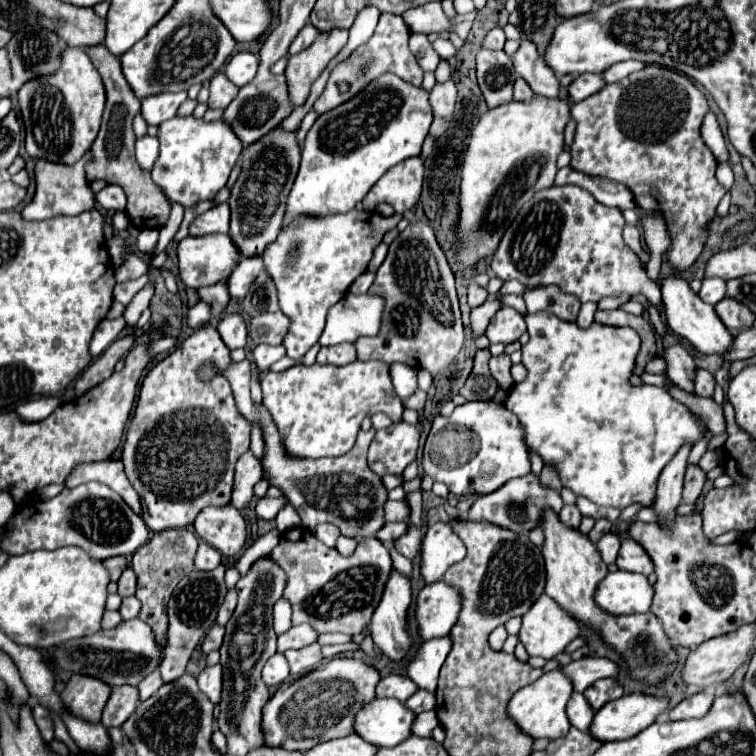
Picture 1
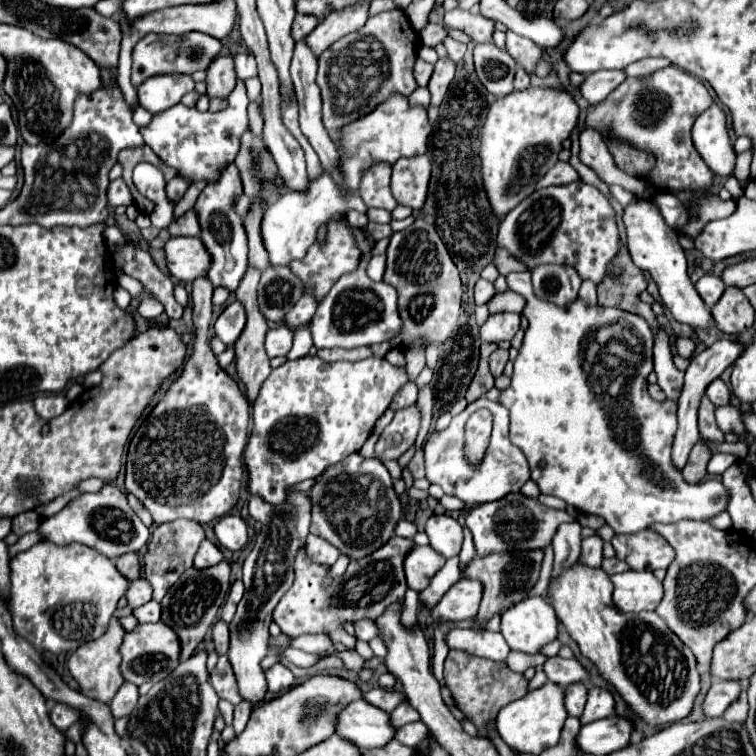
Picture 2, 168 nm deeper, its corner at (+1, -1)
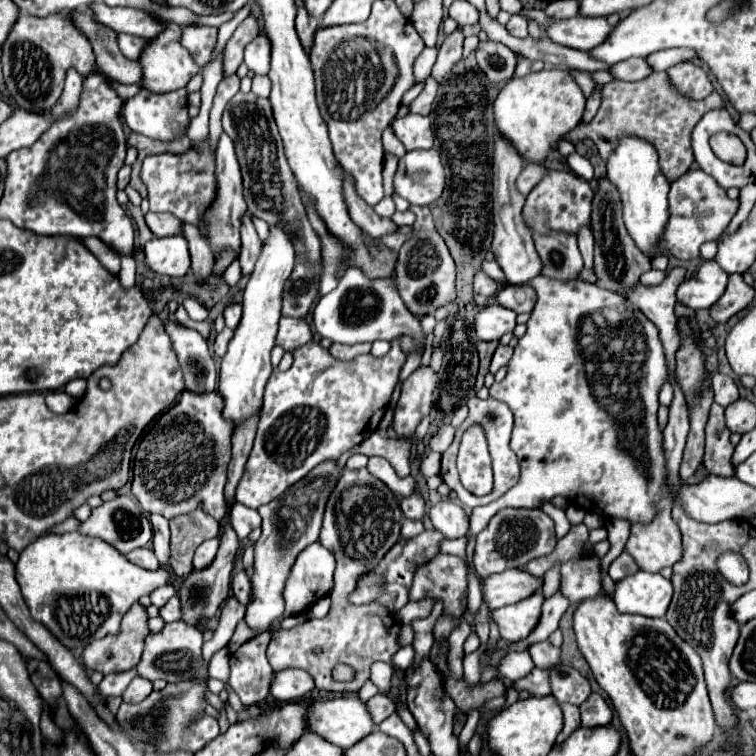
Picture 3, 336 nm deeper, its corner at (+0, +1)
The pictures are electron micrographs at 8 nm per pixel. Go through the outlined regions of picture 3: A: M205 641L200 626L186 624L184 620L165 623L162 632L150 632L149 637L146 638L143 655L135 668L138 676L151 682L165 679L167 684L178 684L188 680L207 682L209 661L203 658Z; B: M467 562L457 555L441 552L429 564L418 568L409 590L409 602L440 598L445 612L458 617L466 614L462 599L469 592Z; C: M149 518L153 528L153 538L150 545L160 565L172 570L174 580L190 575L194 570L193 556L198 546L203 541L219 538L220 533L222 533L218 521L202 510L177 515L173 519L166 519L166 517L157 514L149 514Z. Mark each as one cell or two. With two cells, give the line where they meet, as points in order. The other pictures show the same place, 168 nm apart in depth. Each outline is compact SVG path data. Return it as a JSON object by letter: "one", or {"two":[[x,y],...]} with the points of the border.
{"A":"one","B":"one","C":{"two":[[169,519],[169,543],[169,567]]}}

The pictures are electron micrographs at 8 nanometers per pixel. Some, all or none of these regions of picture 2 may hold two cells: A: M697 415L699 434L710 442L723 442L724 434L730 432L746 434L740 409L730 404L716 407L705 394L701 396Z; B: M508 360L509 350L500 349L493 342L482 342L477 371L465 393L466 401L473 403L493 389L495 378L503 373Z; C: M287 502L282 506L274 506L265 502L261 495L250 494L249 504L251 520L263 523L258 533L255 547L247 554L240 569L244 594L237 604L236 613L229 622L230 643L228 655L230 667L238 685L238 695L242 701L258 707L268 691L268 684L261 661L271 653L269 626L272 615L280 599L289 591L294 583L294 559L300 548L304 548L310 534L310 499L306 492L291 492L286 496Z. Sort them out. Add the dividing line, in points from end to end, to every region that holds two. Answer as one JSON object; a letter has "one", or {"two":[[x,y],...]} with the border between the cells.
{"A":{"two":[[716,407],[713,410],[714,419],[718,429],[723,434]]},"B":{"two":[[497,347],[489,355],[488,361],[489,371],[495,377]]},"C":"one"}

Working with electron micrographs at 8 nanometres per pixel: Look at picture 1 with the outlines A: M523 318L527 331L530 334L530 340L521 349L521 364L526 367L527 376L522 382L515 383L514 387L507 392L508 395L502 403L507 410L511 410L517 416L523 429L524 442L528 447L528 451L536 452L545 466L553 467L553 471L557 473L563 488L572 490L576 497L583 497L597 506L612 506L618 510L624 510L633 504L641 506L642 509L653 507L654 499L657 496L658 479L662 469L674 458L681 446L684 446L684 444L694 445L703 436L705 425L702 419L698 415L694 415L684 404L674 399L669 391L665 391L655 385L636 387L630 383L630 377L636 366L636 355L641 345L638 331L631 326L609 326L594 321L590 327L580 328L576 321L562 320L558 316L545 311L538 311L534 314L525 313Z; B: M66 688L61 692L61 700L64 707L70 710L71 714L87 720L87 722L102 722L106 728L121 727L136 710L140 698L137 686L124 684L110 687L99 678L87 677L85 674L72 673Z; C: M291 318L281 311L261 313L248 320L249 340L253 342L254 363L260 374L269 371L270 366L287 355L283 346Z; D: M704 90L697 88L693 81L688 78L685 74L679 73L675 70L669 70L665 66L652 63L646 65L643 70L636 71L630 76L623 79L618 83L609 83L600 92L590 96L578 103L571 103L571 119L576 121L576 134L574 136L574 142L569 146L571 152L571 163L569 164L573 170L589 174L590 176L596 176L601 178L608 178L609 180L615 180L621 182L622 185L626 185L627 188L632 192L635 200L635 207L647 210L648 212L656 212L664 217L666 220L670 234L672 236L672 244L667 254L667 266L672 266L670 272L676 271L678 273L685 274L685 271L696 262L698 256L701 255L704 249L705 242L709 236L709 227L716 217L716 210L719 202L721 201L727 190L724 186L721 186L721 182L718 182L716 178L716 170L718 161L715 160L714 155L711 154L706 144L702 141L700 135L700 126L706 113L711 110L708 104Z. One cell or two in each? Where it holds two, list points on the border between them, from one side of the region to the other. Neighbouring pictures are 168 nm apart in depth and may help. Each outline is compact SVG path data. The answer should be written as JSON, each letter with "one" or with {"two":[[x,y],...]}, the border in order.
{"A":"one","B":{"two":[[112,687],[102,709],[101,720]]},"C":{"two":[[282,344],[259,343],[254,346]]},"D":"one"}

